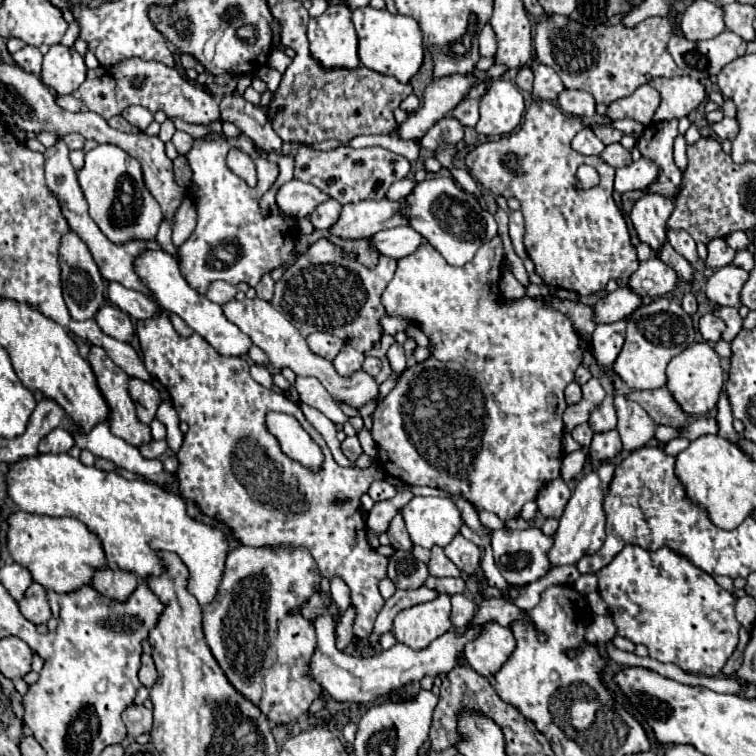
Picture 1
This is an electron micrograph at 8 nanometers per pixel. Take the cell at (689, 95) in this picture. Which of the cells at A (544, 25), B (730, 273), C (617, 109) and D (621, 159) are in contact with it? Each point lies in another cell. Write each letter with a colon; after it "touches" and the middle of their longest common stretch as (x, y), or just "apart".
A: touches (665, 76)
B: apart
C: touches (659, 101)
D: apart

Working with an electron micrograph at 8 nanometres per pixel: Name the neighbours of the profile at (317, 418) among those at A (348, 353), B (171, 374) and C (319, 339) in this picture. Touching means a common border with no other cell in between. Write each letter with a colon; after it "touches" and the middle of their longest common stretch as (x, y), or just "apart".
A: apart
B: touches (323, 438)
C: apart

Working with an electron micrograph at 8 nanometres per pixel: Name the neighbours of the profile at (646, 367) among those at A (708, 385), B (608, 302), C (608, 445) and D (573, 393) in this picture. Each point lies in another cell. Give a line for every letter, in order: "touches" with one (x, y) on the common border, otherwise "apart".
A: touches (672, 358)
B: touches (636, 310)
C: apart
D: apart

